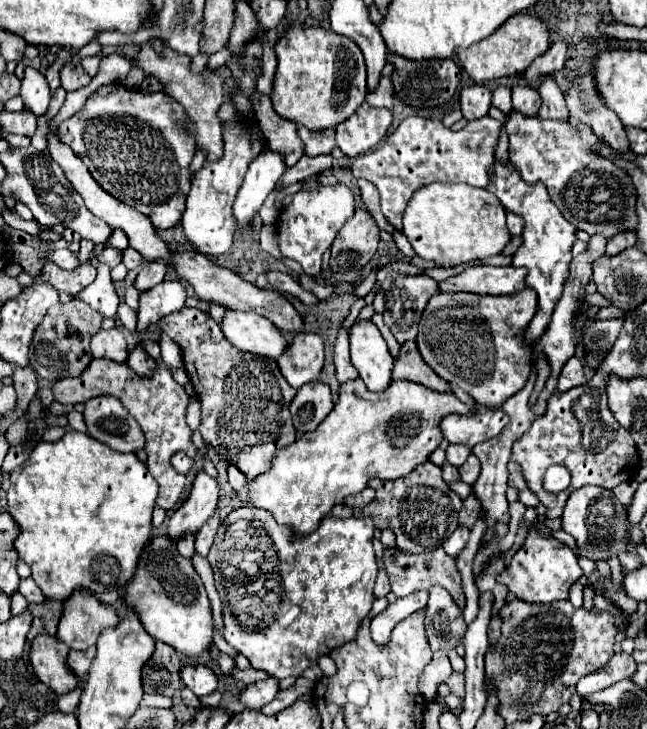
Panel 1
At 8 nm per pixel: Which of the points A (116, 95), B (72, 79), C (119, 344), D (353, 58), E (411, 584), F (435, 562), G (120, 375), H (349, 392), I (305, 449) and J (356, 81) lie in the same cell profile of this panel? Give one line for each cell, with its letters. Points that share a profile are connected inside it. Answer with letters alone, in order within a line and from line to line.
A
B
C
D J
E F
G
H I

